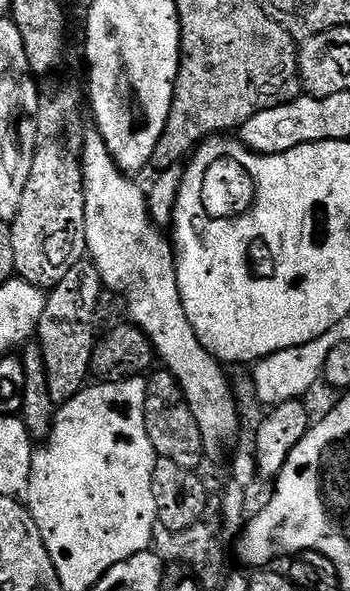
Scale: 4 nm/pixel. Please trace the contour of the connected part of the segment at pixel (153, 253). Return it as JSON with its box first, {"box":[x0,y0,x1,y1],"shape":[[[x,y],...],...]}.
{"box":[81,127,237,447],"shape":[[[89,127],[85,130],[85,146],[81,152],[81,170],[83,171],[83,187],[85,188],[85,248],[87,250],[88,260],[93,262],[95,268],[98,269],[101,276],[102,286],[106,290],[114,289],[117,293],[122,293],[125,296],[125,305],[129,308],[128,320],[132,324],[145,333],[147,339],[153,344],[153,351],[158,362],[165,364],[162,365],[172,375],[174,379],[179,383],[179,387],[183,391],[185,396],[185,402],[191,407],[191,415],[195,415],[195,423],[199,423],[199,431],[203,435],[206,446],[213,447],[220,441],[225,441],[228,437],[233,437],[237,433],[237,409],[233,403],[233,393],[229,390],[229,381],[225,378],[226,370],[223,368],[222,362],[218,361],[216,357],[211,356],[207,350],[203,347],[203,343],[199,343],[199,339],[195,335],[195,327],[191,327],[191,323],[187,319],[187,311],[183,311],[183,299],[179,295],[179,283],[177,282],[177,267],[175,264],[175,250],[171,244],[170,238],[165,237],[160,228],[154,225],[153,217],[149,214],[149,199],[144,188],[140,189],[139,186],[133,182],[134,178],[125,170],[115,163],[115,159],[109,151],[107,151],[107,145],[103,143],[100,133],[96,128]]]}

